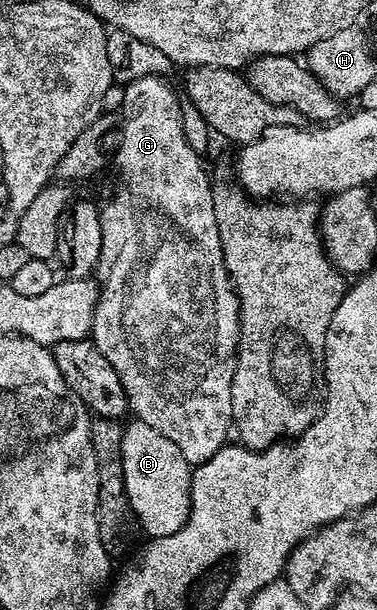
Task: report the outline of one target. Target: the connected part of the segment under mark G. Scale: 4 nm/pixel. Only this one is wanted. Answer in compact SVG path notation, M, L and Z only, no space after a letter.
M151 74L127 83L124 90L125 122L118 126L120 139L116 142L116 174L120 183L116 191L100 206L102 220L102 252L94 271L98 283L100 299L96 302L96 310L92 314L92 332L90 340L110 360L114 372L122 380L122 388L128 397L129 411L139 421L150 424L150 428L158 428L162 436L174 440L187 460L188 465L195 468L210 460L214 452L218 452L229 441L233 429L232 405L230 404L230 388L234 384L236 371L236 353L240 347L240 299L236 297L236 289L232 287L232 277L228 275L226 260L222 254L222 240L218 232L218 220L214 220L214 200L212 199L212 178L204 171L201 155L190 148L186 140L186 132L182 128L181 99L176 98L172 86L163 77Z

